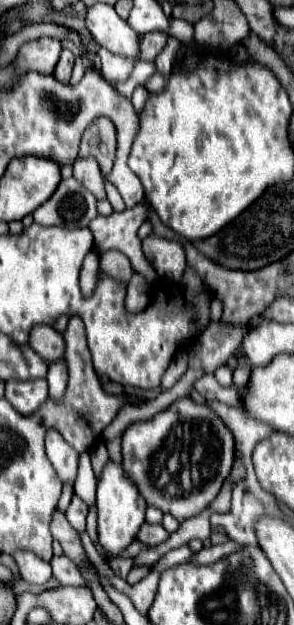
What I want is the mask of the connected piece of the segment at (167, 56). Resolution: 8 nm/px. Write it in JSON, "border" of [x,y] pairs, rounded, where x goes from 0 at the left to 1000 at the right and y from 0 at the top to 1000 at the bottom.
{"border":[[[575,59],[558,78],[527,94],[534,115],[548,118],[578,118],[585,104],[616,70],[592,59]]]}

